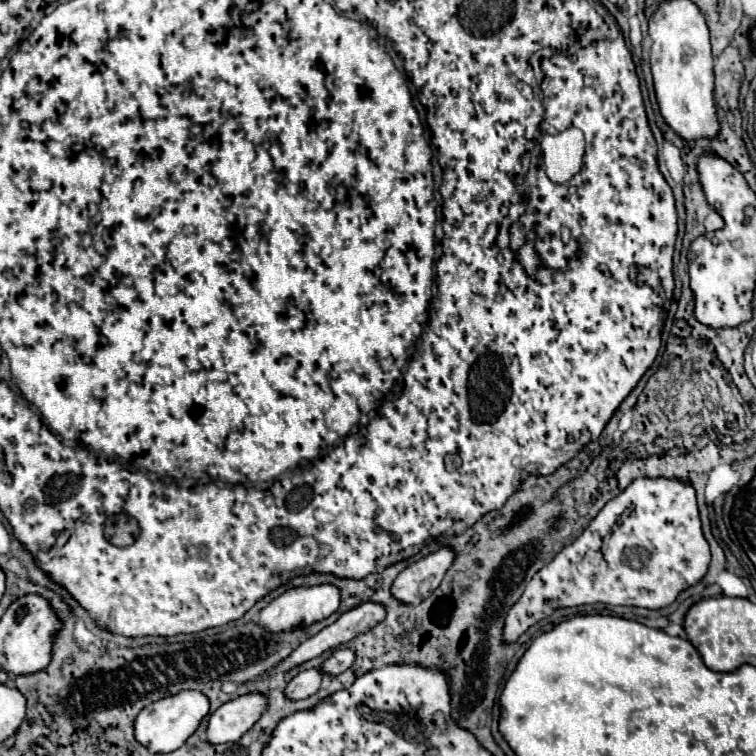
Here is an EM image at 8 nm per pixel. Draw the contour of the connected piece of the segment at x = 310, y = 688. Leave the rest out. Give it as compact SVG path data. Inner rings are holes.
M320 670L300 672L298 676L294 676L294 678L288 682L284 694L286 694L286 698L290 698L290 700L308 698L308 696L312 696L312 694L318 692L322 680L324 680L324 674L322 674Z

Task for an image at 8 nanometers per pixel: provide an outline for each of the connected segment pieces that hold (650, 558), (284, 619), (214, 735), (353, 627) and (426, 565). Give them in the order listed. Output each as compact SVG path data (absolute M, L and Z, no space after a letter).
M638 478L598 512L598 516L588 524L580 538L576 538L570 546L558 552L552 562L548 562L542 570L534 574L524 594L506 616L504 640L514 642L532 624L542 618L548 618L556 608L564 606L580 606L594 602L604 602L612 606L640 606L650 610L670 606L682 590L694 586L704 578L704 574L708 572L708 564L710 548L702 536L694 488L688 482L680 480Z
M322 584L322 586L312 586L312 588L292 588L286 590L282 596L272 600L258 618L258 624L266 632L282 632L282 630L294 630L298 626L306 628L312 626L314 622L320 622L328 618L332 612L336 612L340 606L340 594L338 588L332 584Z
M246 694L226 702L210 716L206 742L210 742L212 746L238 742L238 738L242 738L242 734L246 734L246 730L250 730L254 722L262 716L266 704L268 700L264 694Z
M374 602L360 604L358 608L344 612L334 624L326 626L316 636L308 638L304 644L300 644L288 658L278 662L278 666L274 666L272 672L286 674L288 670L308 662L328 650L336 650L340 644L352 640L354 636L364 634L366 630L372 630L382 618L384 618L384 608L380 604L374 604Z
M440 548L438 552L410 564L398 574L390 592L398 602L416 606L422 598L428 598L442 582L446 570L454 562L454 552L450 548Z

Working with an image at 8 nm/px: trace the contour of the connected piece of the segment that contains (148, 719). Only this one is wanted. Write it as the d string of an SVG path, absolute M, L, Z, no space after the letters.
M184 690L176 696L168 696L168 698L162 698L158 702L152 702L134 720L134 738L138 744L148 748L152 754L174 752L198 728L200 720L208 714L208 708L210 708L208 698L196 690Z

